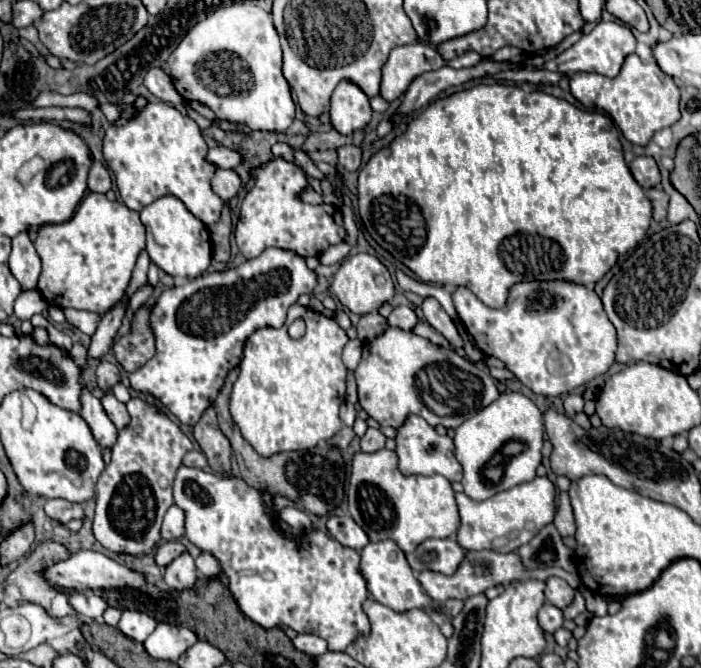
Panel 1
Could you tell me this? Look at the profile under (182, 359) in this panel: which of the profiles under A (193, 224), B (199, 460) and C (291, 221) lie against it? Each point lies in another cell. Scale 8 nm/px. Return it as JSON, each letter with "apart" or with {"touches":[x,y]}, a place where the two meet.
{"A":{"touches":[192,277]},"B":"apart","C":{"touches":[281,249]}}

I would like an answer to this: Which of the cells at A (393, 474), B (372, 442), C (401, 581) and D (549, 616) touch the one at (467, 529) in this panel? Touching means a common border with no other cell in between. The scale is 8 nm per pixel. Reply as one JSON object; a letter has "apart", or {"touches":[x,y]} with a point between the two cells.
{"A":{"touches":[458,514]},"B":"apart","C":"apart","D":"apart"}

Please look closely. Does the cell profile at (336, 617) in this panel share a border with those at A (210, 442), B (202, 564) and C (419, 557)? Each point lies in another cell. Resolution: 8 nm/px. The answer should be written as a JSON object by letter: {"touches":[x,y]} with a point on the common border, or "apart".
{"A":{"touches":[218,472]},"B":{"touches":[214,558]},"C":"apart"}

